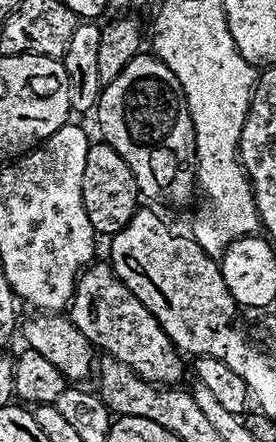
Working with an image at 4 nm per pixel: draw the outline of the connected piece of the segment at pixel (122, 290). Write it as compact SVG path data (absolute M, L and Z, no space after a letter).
M95 261L79 275L68 307L68 318L90 343L95 347L103 346L111 359L131 366L145 382L159 386L178 386L181 383L183 355L162 331L161 322L114 275L114 267L109 261Z

